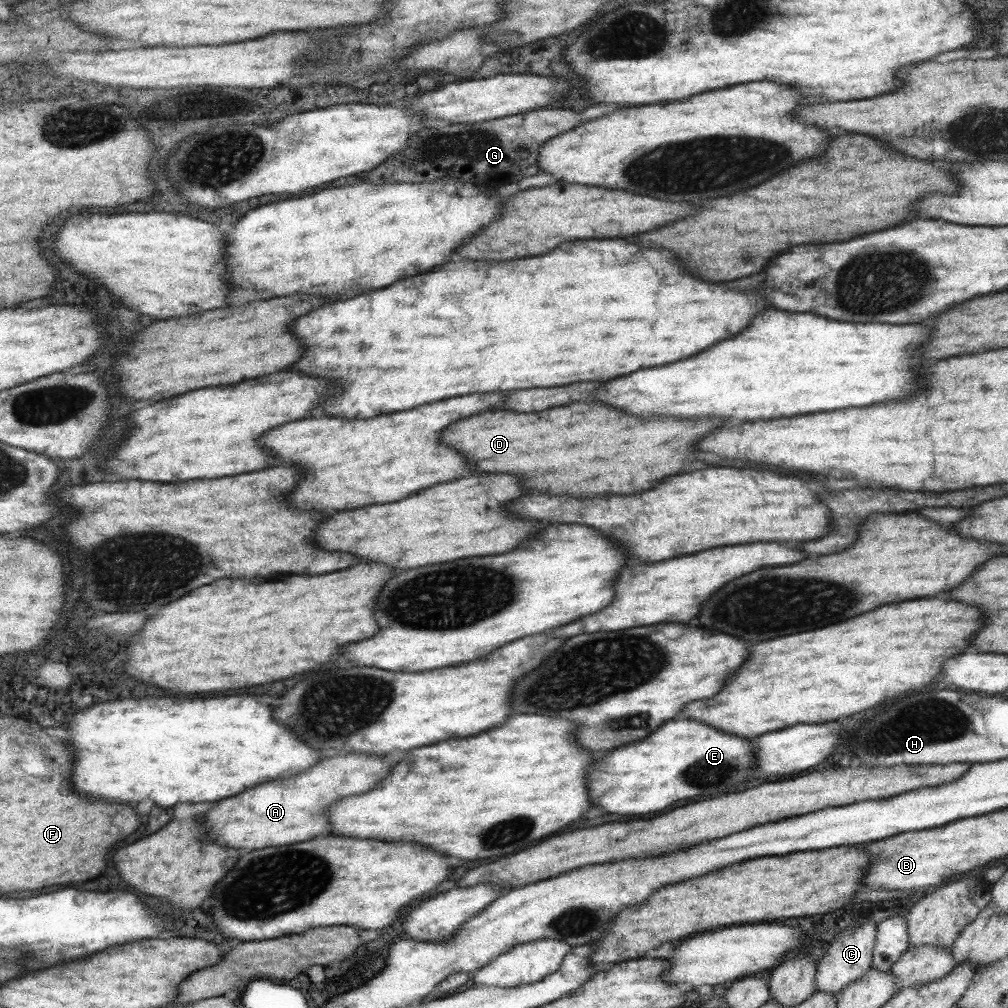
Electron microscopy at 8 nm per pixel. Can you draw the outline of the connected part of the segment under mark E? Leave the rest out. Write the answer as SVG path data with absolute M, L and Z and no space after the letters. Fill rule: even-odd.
M677 716L636 742L603 756L587 774L593 806L611 814L659 812L679 800L707 800L733 793L733 786L747 782L754 774L751 742L701 721Z

